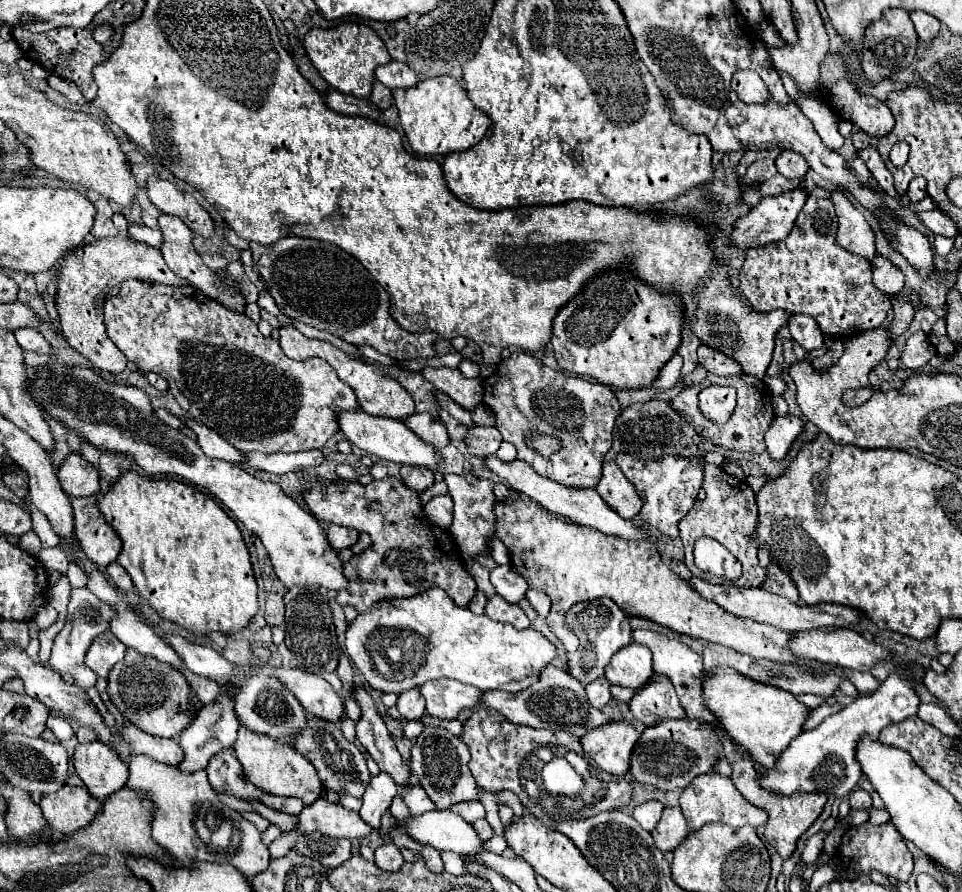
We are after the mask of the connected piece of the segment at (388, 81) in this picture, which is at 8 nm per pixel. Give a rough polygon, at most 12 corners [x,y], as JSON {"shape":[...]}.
{"shape":[[389,61],[375,69],[385,87],[409,89],[419,81],[407,63]]}

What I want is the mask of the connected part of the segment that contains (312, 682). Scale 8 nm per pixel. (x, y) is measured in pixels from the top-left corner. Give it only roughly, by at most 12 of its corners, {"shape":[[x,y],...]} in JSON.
{"shape":[[277,667],[277,679],[305,711],[339,723],[343,701],[309,671]]}

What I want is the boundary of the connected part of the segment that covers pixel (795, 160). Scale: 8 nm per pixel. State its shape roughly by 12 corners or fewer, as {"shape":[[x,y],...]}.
{"shape":[[781,151],[777,171],[787,179],[803,179],[807,161],[793,151]]}

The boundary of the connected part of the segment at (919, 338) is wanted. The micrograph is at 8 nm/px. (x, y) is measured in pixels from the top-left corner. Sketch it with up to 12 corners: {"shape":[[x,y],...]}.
{"shape":[[923,331],[911,335],[901,353],[907,369],[923,367],[935,355]]}

